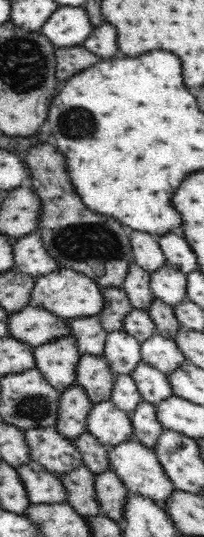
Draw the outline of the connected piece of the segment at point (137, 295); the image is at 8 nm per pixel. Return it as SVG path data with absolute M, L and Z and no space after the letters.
M136 262L130 264L121 288L128 294L133 308L147 311L155 298L152 289L150 289L150 273Z

